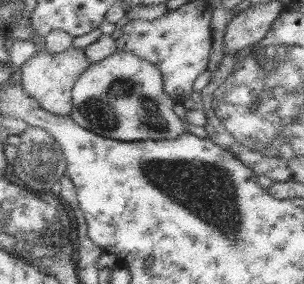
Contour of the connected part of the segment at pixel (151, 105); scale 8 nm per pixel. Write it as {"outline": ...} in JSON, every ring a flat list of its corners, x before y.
{"outline":[[115,52,96,64,90,64,72,88,73,110,69,117,80,127,89,129,99,136,125,142,148,140,173,140,187,131,184,119,174,111,176,102,163,89,159,68,129,52]]}

